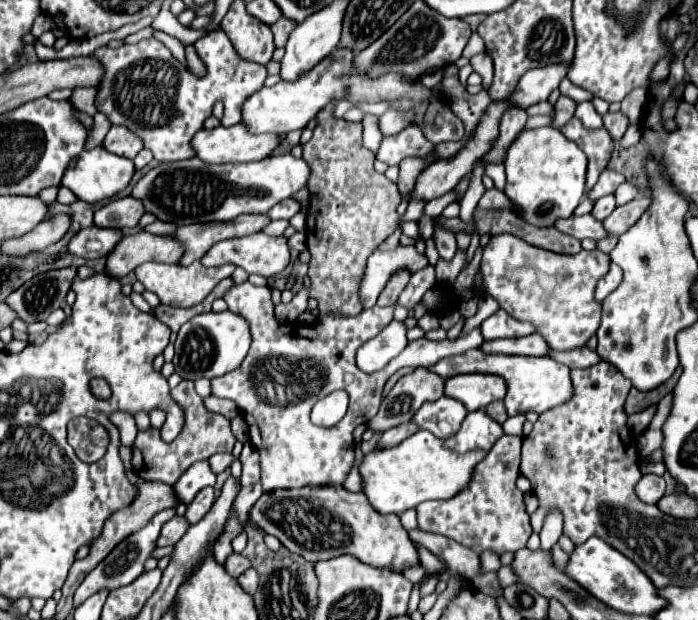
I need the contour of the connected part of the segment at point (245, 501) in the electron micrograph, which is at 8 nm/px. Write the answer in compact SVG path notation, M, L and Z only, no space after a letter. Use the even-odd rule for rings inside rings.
M254 483L252 487L242 487L242 489L240 489L240 493L238 493L236 501L234 501L234 509L236 509L238 519L240 519L242 523L248 521L248 511L250 511L250 507L258 501L258 497L260 497L262 493L264 493L264 489L260 487L260 483Z

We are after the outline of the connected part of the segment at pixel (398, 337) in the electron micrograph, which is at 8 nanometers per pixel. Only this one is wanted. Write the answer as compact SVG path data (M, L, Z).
M392 321L378 337L372 337L358 349L356 363L362 371L376 371L396 357L406 343L406 325Z

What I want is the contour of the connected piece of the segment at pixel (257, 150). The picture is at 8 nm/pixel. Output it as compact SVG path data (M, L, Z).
M244 123L202 129L192 139L196 157L204 163L250 163L266 159L280 145L278 135L252 135Z

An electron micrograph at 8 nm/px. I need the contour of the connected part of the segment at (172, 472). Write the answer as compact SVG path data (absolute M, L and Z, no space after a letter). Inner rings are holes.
M182 381L176 389L170 391L172 399L180 405L180 409L186 415L186 425L182 427L180 435L172 441L166 443L160 437L160 431L154 427L148 427L146 431L138 431L138 437L132 445L132 467L134 473L144 479L144 481L162 481L162 483L176 483L176 479L194 463L194 461L202 461L202 459L210 459L216 453L230 453L236 439L230 431L230 421L224 419L222 415L210 413L204 403L202 397L194 391L194 383L192 381Z

